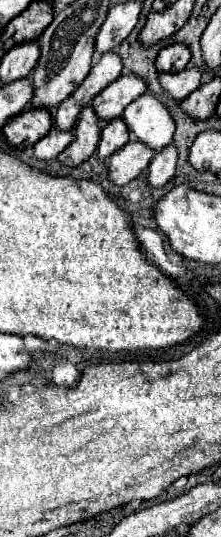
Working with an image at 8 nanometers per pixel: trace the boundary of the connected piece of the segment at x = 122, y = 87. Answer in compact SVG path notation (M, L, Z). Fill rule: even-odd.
M126 74L108 84L96 98L92 100L92 108L100 120L114 120L120 118L124 108L140 94L146 92L146 80L136 74Z

